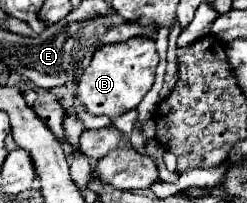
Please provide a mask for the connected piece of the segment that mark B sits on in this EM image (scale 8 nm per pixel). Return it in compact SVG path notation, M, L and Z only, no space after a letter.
M134 37L124 43L104 45L92 57L90 67L78 79L78 99L90 115L106 115L110 119L138 107L154 83L158 53L148 37Z

